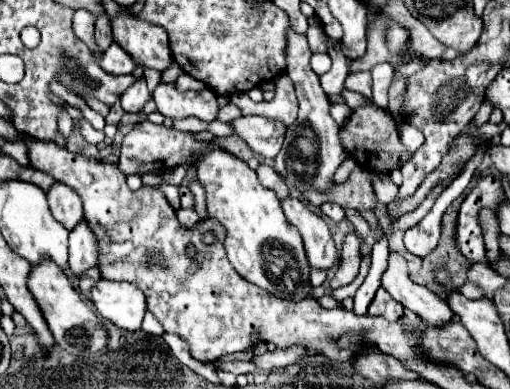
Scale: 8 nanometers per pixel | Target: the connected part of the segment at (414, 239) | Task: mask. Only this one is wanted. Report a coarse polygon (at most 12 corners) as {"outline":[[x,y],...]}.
{"outline":[[479,151],[429,215],[405,231],[405,249],[427,257],[439,243],[445,209],[465,191],[483,159]]}

